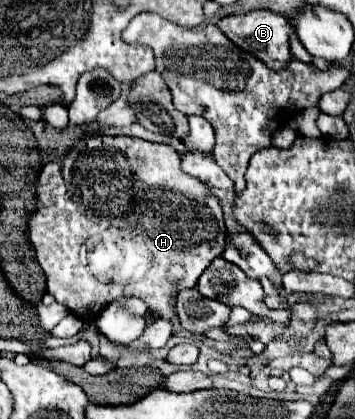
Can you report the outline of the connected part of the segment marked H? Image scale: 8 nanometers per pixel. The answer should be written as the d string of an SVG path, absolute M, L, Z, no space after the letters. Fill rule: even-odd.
M88 136L86 140L80 140L68 158L64 160L56 160L56 162L48 162L44 164L38 182L36 182L36 212L28 218L28 232L30 232L30 240L36 248L36 256L38 262L48 278L48 292L56 298L56 302L68 306L72 312L76 312L82 318L92 320L96 314L100 314L100 310L114 302L120 296L138 296L142 298L150 310L156 310L164 320L170 320L174 328L180 326L178 318L176 318L176 308L172 304L172 300L176 298L178 290L184 288L194 288L200 274L210 266L210 262L218 256L222 256L224 246L226 246L226 226L224 226L224 218L222 218L222 208L220 208L220 200L216 198L216 194L212 194L208 190L206 184L202 184L200 180L188 176L186 172L182 172L180 168L180 156L178 152L168 146L168 144L154 144L154 142L146 142L142 138L128 138L128 136ZM172 264L182 264L186 274L180 282L172 284L166 280L166 272Z

